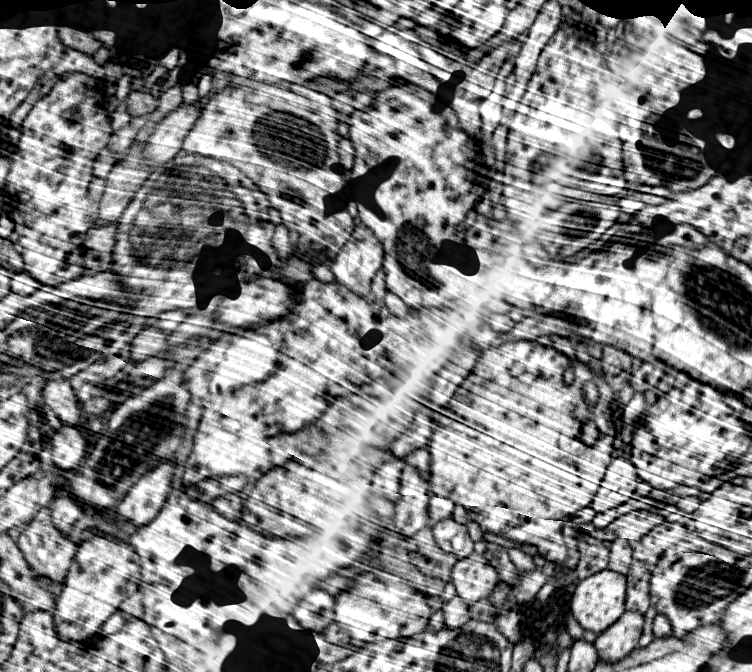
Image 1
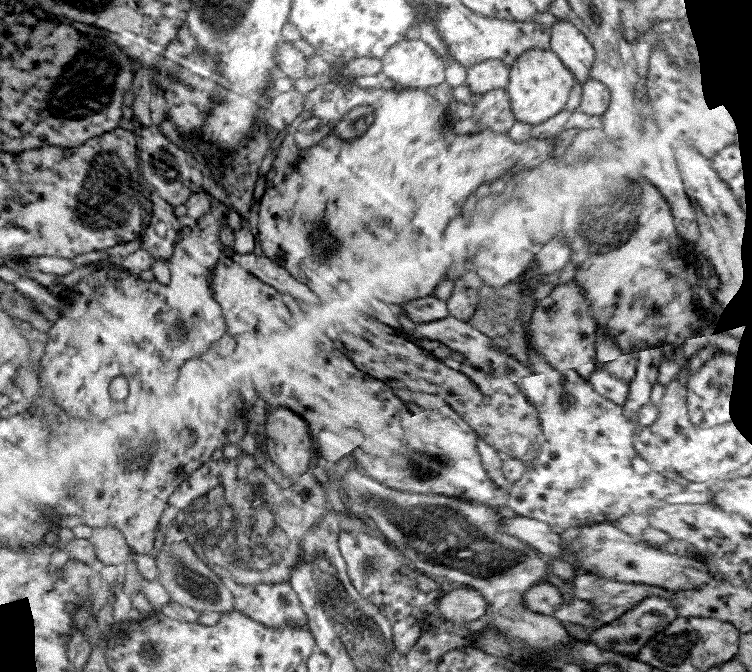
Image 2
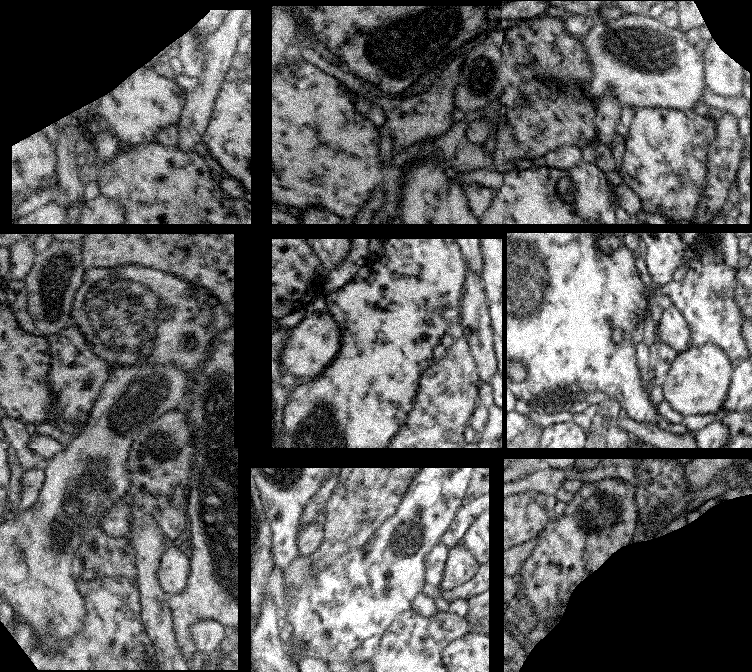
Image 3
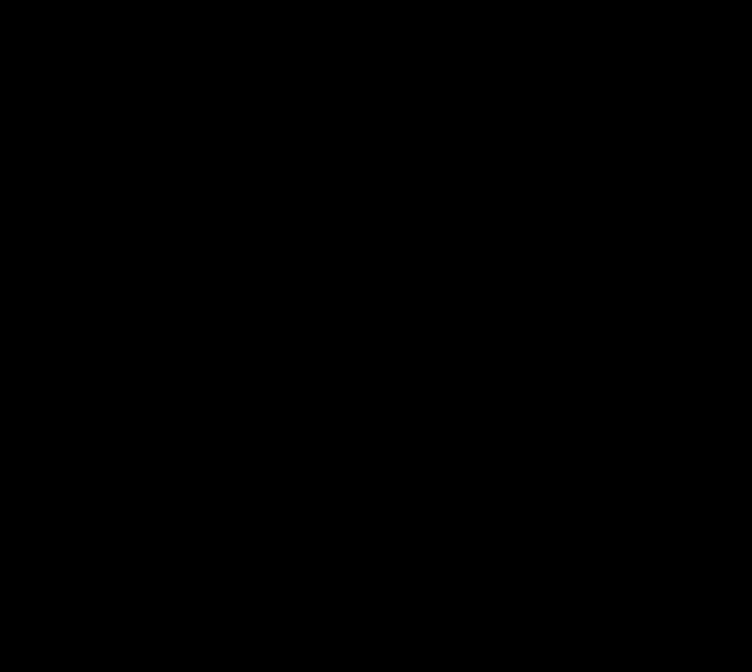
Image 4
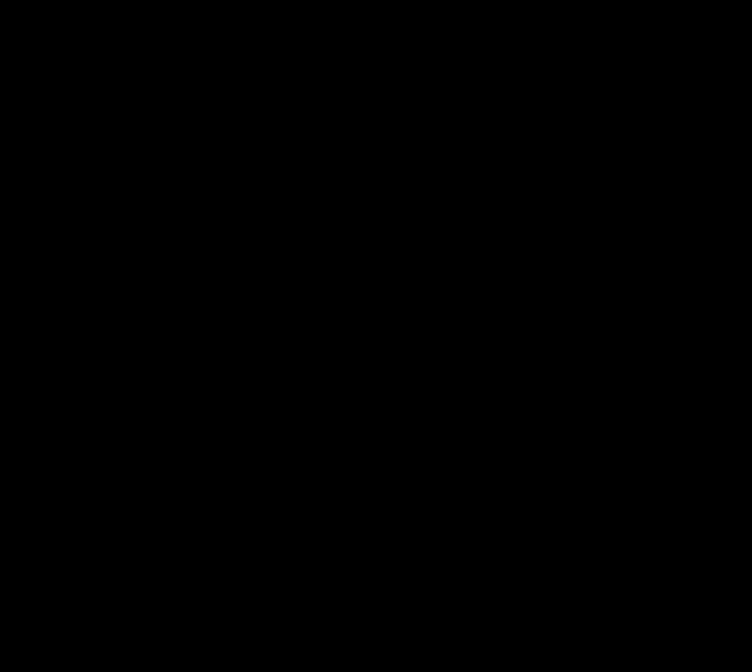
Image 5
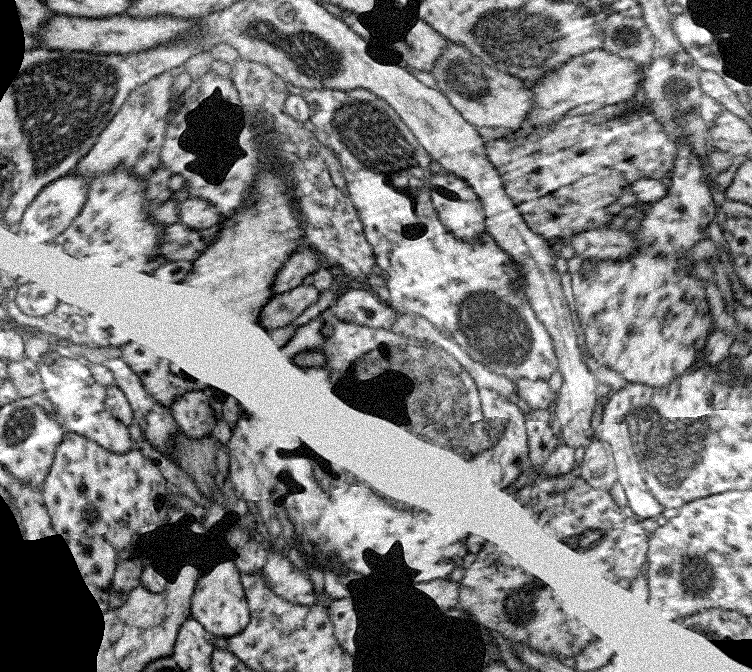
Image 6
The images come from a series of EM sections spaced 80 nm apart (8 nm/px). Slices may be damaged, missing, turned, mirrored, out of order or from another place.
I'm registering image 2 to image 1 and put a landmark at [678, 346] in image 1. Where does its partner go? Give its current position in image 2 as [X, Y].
[268, 43]

